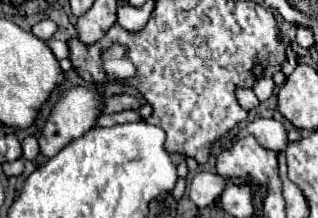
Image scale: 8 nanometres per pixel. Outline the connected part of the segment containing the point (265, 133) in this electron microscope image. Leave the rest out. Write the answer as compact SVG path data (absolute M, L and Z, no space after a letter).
M259 118L259 120L253 120L249 122L243 130L239 130L237 134L253 134L255 140L267 148L267 150L273 150L277 156L283 154L289 146L289 140L287 140L287 132L285 132L285 126L273 118Z

